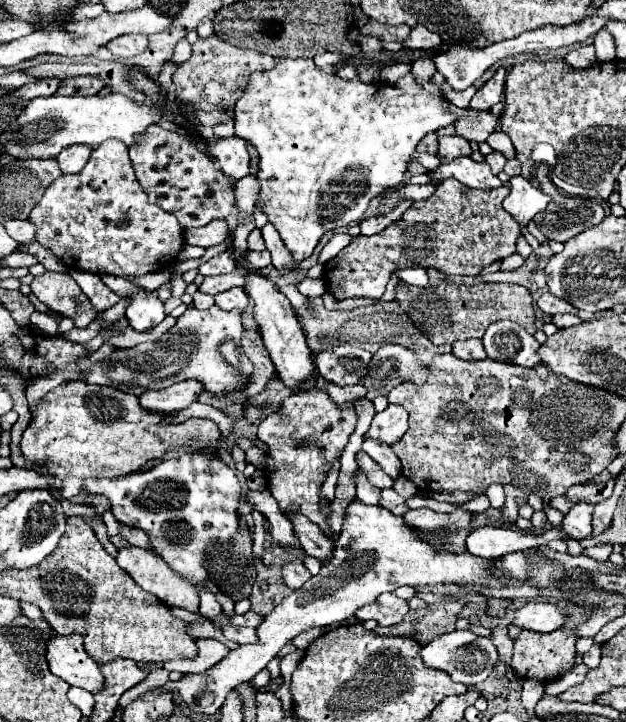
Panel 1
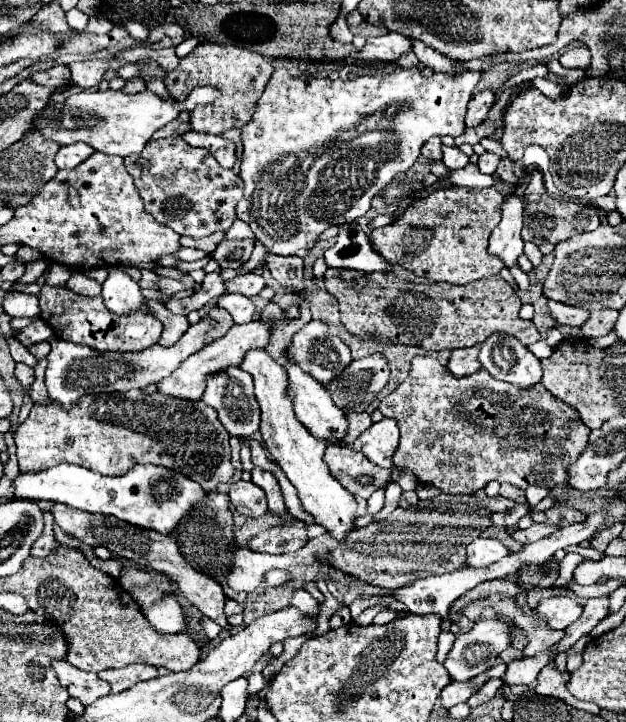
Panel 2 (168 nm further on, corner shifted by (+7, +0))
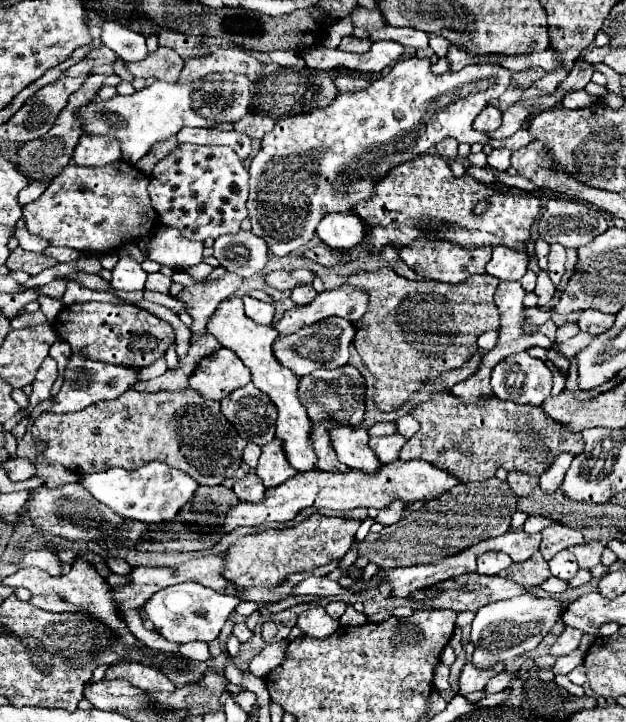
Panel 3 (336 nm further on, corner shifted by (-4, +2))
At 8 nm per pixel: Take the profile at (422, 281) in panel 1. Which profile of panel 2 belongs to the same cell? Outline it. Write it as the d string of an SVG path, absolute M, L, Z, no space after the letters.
M357 222L341 226L335 246L325 252L325 262L331 268L351 268L383 274L391 272L391 264L373 250L367 234Z

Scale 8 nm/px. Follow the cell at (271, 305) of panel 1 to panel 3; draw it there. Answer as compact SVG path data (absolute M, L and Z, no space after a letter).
M334 426L332 430L332 446L342 464L352 470L364 474L376 474L380 470L380 462L374 450L368 446L368 432L352 426Z

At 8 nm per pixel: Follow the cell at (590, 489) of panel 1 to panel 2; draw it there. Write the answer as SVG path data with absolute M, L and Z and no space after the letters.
M555 504L555 506L551 506L549 510L543 512L543 520L549 520L551 524L567 526L567 524L585 520L585 514L579 512L579 510L575 510L575 508L567 508L565 504Z

